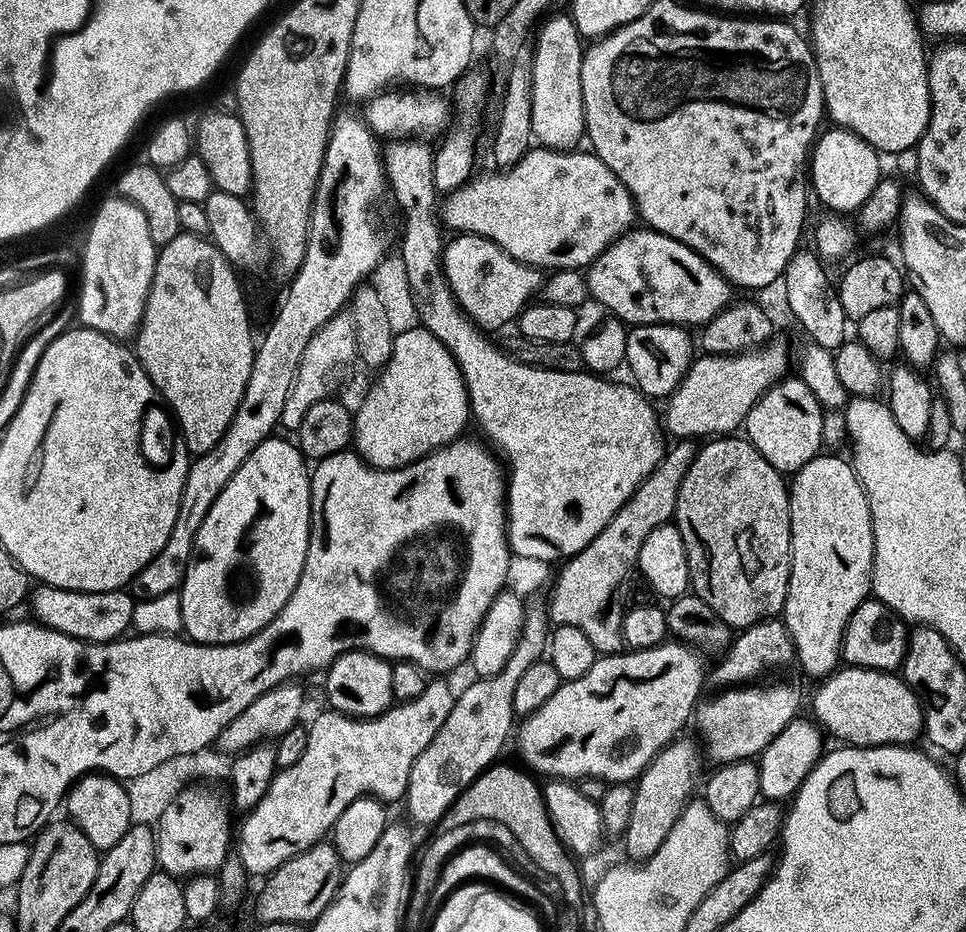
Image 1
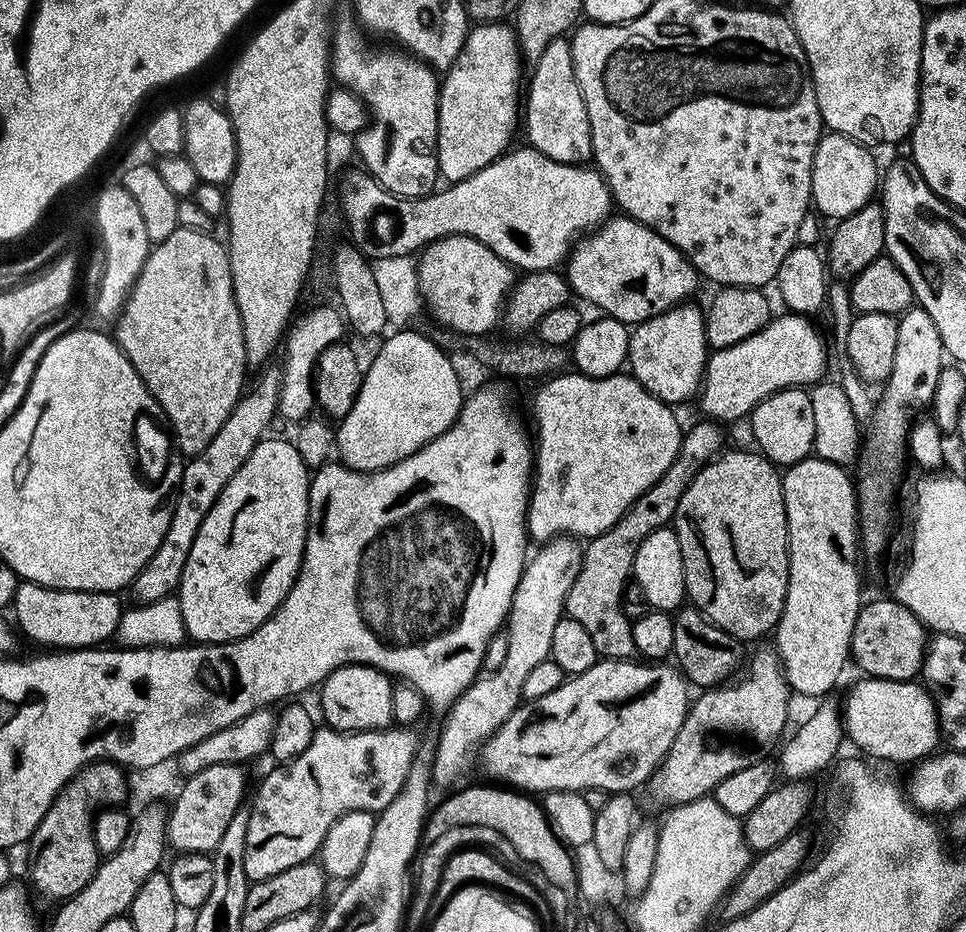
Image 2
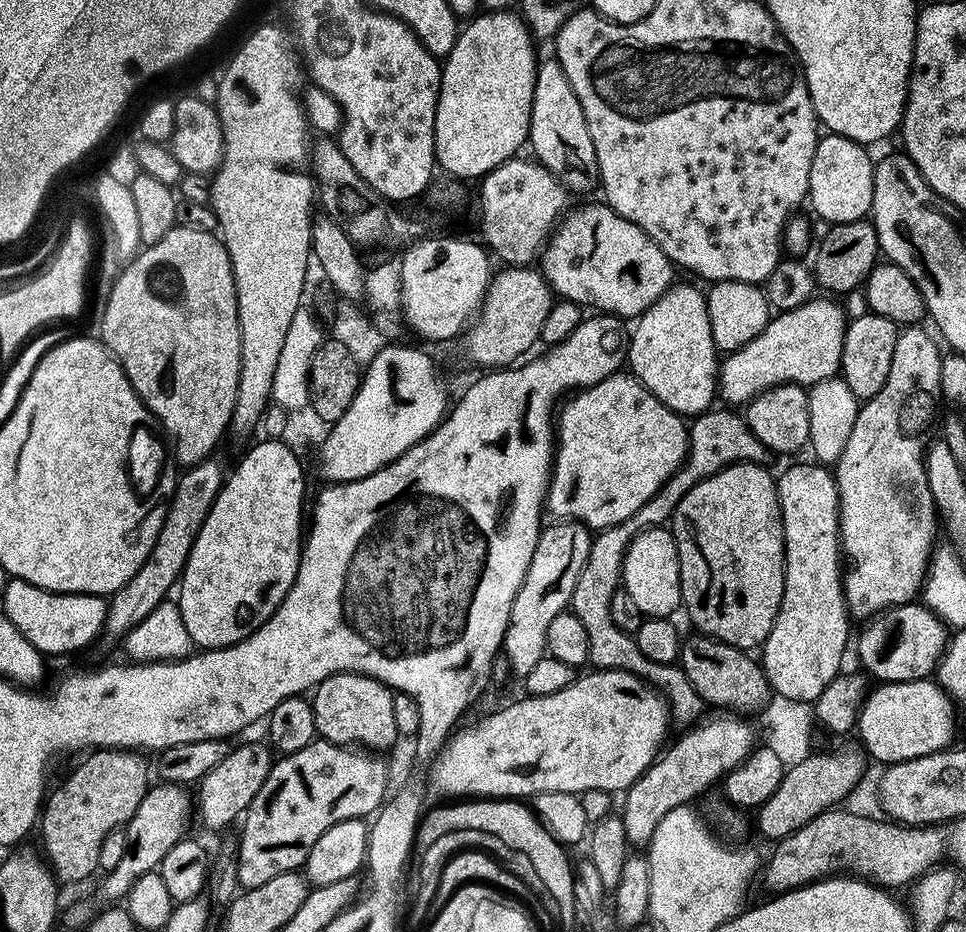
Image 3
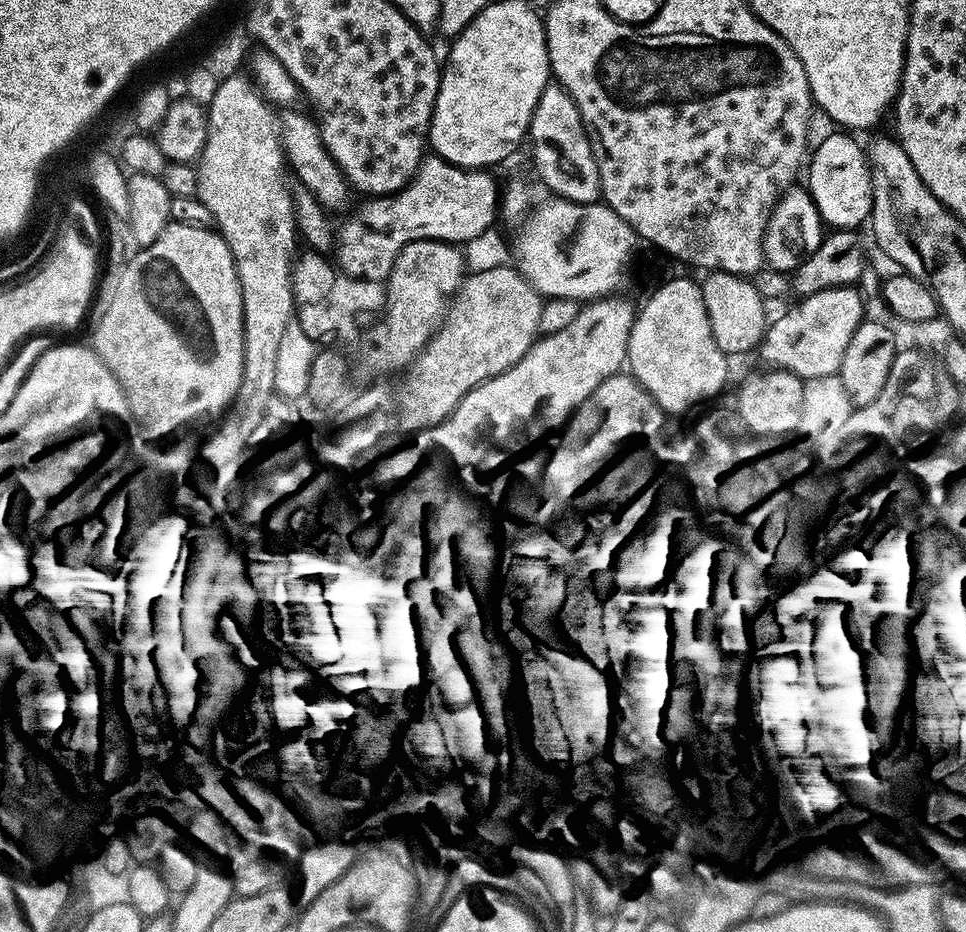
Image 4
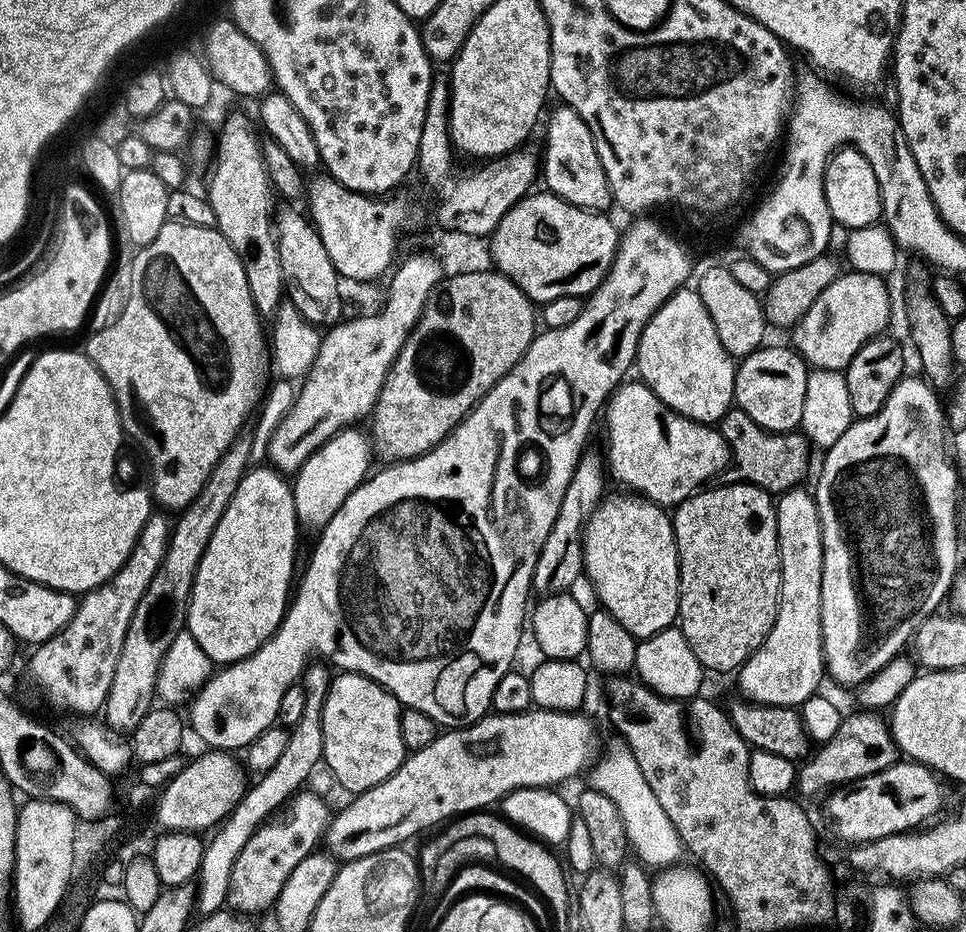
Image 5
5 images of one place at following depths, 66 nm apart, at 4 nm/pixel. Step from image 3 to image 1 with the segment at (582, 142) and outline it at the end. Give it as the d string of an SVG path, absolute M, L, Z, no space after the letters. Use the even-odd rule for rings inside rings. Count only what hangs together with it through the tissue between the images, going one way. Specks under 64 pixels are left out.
M571 15L552 16L535 33L536 48L532 53L532 135L543 147L553 150L572 150L585 135L584 103L582 102L582 58L584 48L582 37L576 31L576 23Z

